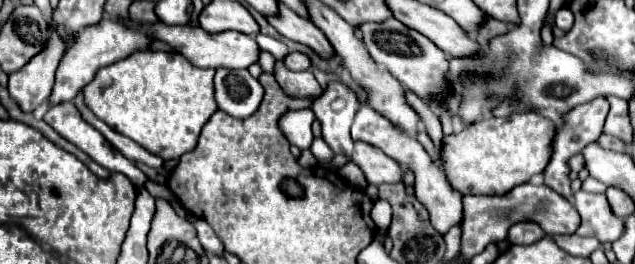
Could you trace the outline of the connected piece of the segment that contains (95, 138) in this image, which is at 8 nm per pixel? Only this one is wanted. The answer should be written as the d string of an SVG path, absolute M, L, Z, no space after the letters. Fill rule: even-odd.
M64 102L64 104L58 104L58 106L56 106L56 108L50 108L50 110L44 114L44 122L48 122L62 138L66 138L68 142L76 144L82 152L86 152L94 162L98 162L98 164L104 166L106 170L110 170L110 172L120 172L120 174L128 176L130 182L132 182L136 188L144 188L148 176L146 176L132 160L124 158L116 148L112 148L96 128L92 128L88 122L84 122L82 116L80 116L80 112L78 112L78 108L76 108L74 104ZM58 106L62 106L62 108L58 108ZM66 106L68 106L68 108L66 108Z

